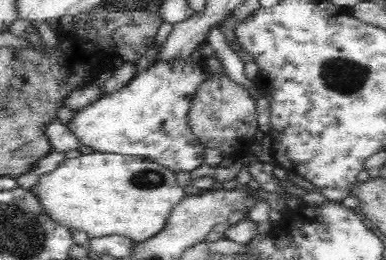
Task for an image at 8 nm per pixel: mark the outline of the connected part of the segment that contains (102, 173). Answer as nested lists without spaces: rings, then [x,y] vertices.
[[[97,152],[63,160],[53,172],[41,176],[37,180],[37,186],[31,191],[53,222],[67,229],[85,232],[90,239],[118,235],[131,239],[133,243],[143,243],[162,232],[171,208],[184,197],[183,188],[175,184],[175,176],[171,174],[171,170],[162,165],[144,159]]]

